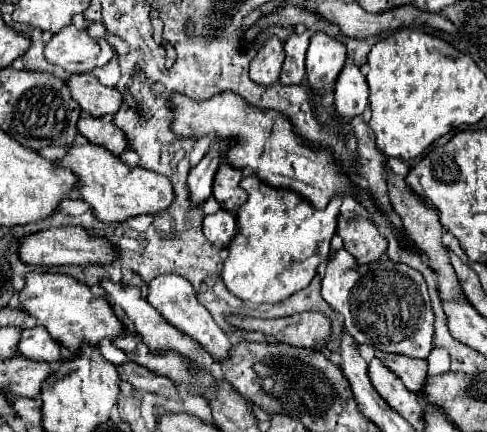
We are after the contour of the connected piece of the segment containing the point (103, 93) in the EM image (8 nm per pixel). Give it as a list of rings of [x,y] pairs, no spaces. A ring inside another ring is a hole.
[[[70,75],[66,79],[66,85],[80,109],[92,117],[112,115],[120,109],[122,95],[116,89],[104,87],[92,75]]]

